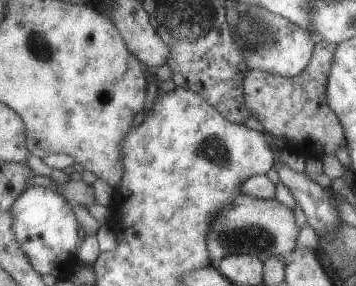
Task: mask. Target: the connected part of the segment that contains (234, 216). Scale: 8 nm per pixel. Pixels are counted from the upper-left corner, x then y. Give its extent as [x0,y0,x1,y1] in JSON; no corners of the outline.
[206,194,300,263]

